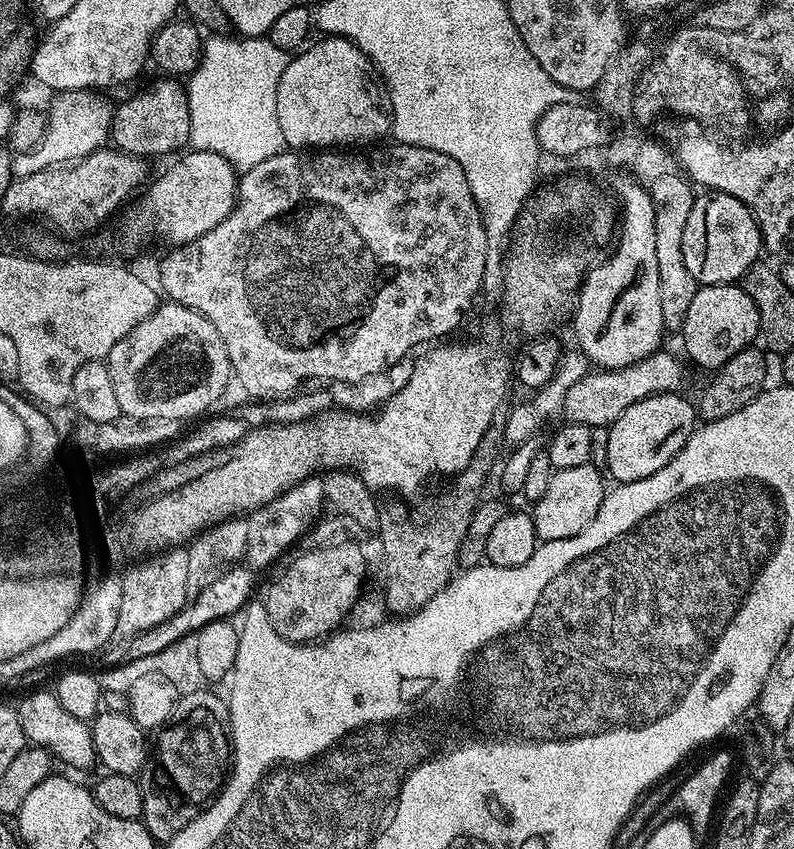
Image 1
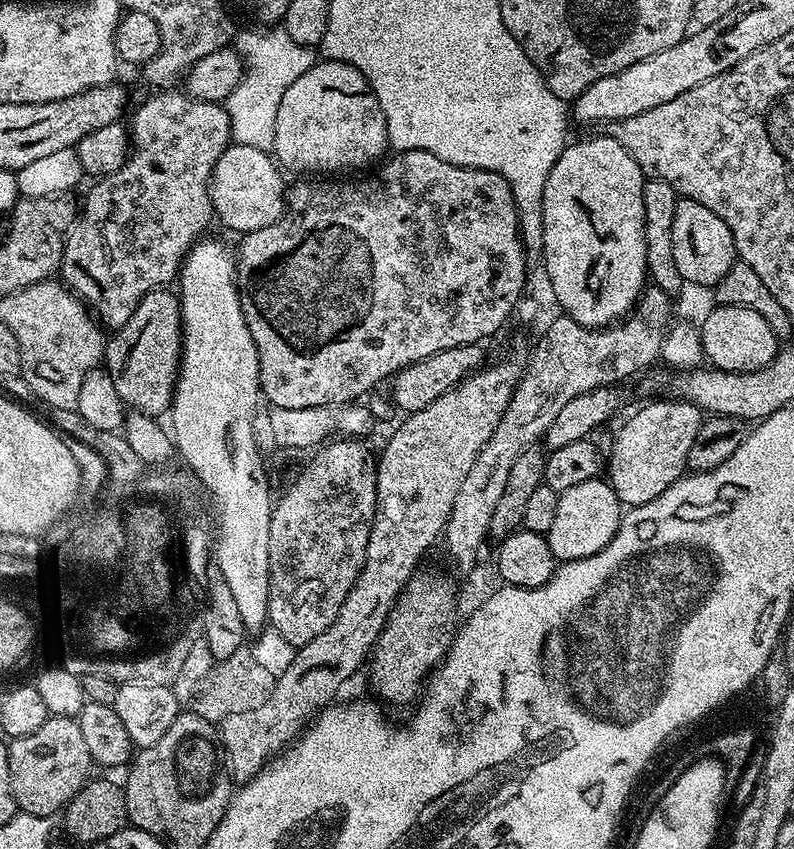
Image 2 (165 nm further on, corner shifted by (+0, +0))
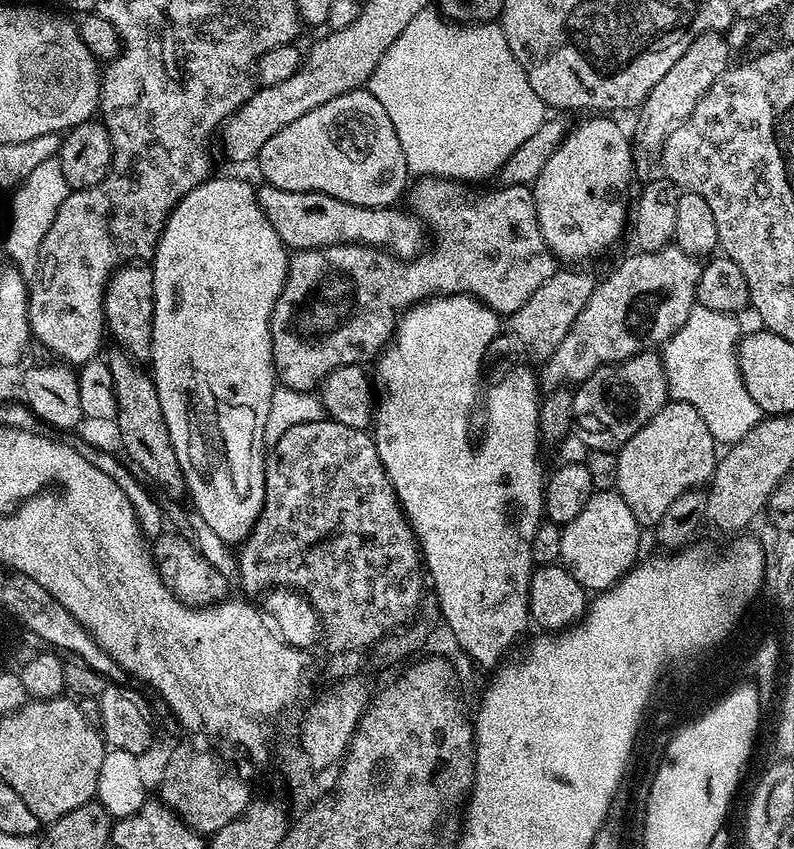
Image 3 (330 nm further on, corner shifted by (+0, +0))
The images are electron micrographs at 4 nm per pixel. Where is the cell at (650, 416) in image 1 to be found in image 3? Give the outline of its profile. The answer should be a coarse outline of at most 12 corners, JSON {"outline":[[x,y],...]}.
{"outline":[[672,400],[618,449],[615,491],[641,526],[707,485],[718,445]]}

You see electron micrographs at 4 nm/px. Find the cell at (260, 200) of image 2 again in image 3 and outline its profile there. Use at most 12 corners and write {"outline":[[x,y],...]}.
{"outline":[[264,186],[285,248],[367,244],[412,260],[430,232],[400,206]]}

